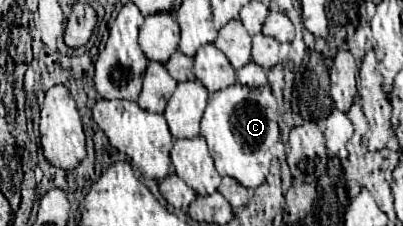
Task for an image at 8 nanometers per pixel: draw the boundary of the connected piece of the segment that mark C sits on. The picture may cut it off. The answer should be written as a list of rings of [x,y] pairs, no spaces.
[[[235,83],[231,87],[215,91],[201,119],[201,135],[207,139],[209,153],[219,175],[229,175],[249,189],[261,185],[269,173],[273,159],[271,147],[279,141],[277,119],[277,99],[269,85],[247,87]]]

